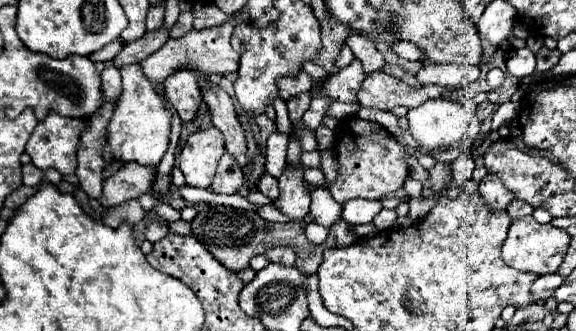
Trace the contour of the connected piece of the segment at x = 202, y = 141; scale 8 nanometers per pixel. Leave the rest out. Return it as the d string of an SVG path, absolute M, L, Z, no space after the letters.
M215 126L191 134L179 154L179 168L185 174L185 182L195 188L209 188L223 152L223 136Z

